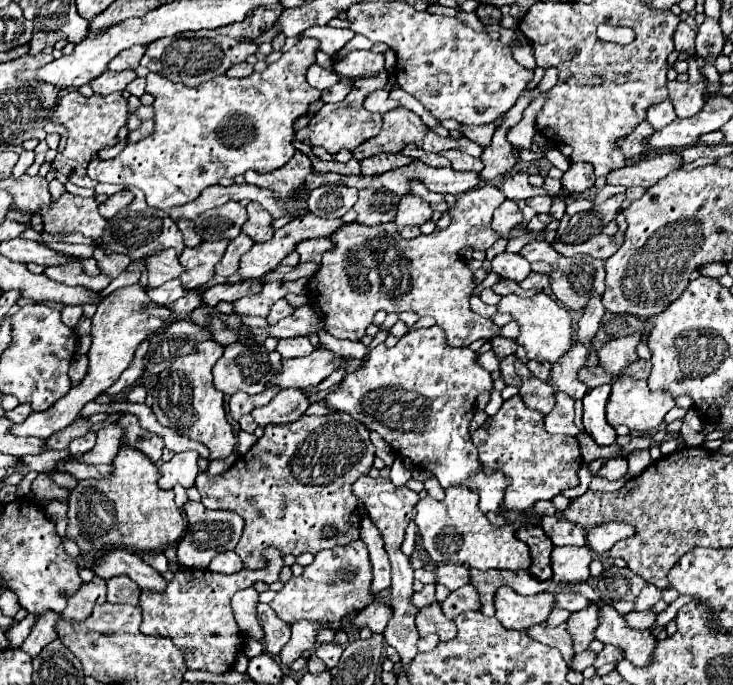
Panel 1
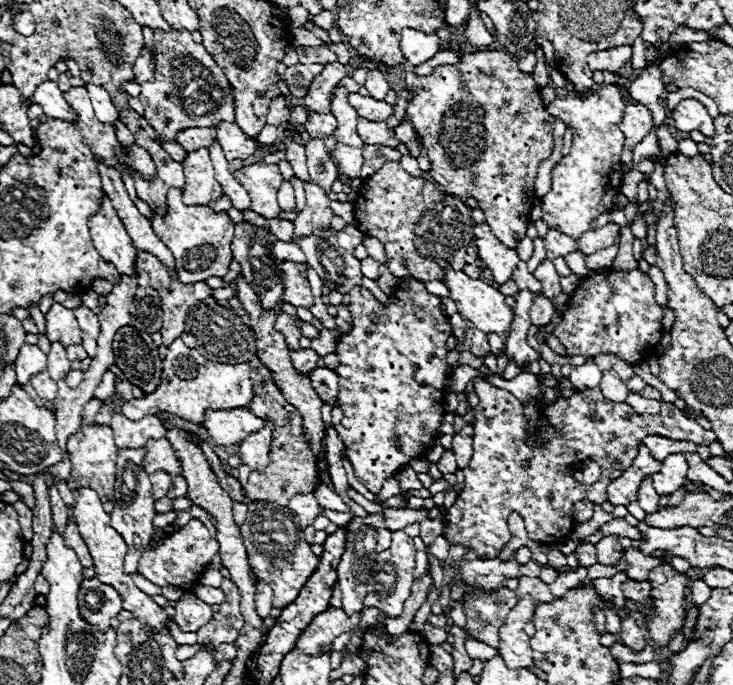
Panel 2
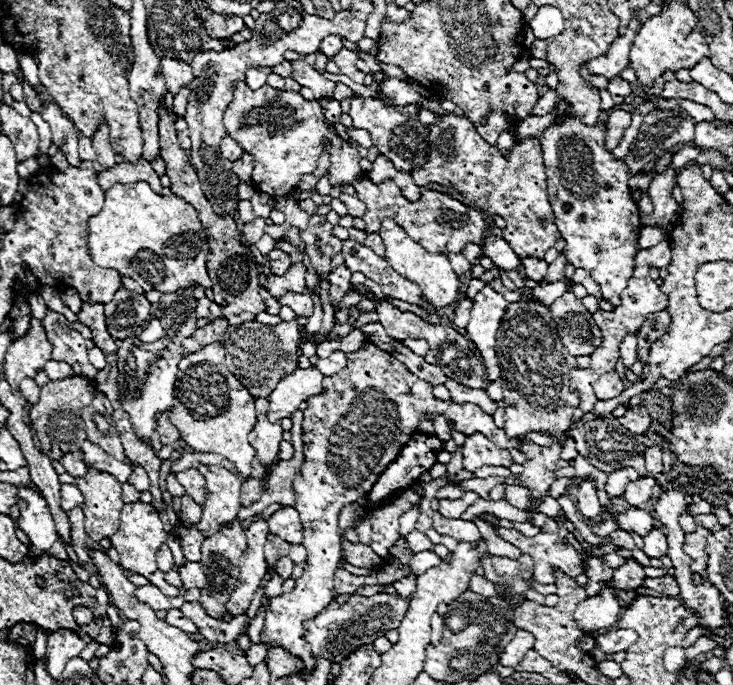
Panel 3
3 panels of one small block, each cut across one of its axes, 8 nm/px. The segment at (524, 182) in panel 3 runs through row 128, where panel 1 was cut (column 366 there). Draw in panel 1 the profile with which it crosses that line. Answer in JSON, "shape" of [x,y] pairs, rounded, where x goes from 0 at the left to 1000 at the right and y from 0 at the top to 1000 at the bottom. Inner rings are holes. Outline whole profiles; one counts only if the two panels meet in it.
{"shape":[[[450,601],[445,607],[412,607],[407,616],[390,622],[366,622],[360,636],[322,672],[322,677],[300,692],[286,695],[273,689],[267,698],[267,712],[276,721],[276,736],[286,745],[317,745],[333,756],[333,777],[319,800],[319,806],[333,818],[336,829],[357,829],[357,800],[377,797],[385,809],[409,812],[412,806],[437,806],[442,800],[456,800],[491,785],[491,753],[488,727],[480,718],[483,701],[499,695],[510,674],[510,648],[505,645],[505,631],[488,619],[480,607],[469,601]],[[456,765],[461,782],[442,788],[439,771]]]}

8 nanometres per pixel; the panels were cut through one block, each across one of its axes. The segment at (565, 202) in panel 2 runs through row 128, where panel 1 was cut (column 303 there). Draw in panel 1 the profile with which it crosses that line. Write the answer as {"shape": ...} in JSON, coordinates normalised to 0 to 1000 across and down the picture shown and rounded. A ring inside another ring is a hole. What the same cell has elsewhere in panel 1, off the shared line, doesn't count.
{"shape":[[[486,788],[472,797],[458,797],[453,803],[434,806],[428,820],[415,829],[415,838],[398,841],[368,879],[368,885],[393,911],[420,905],[461,923],[467,920],[467,905],[472,899],[491,893],[497,885],[510,879],[513,867],[505,864],[505,853],[508,829],[502,800],[499,794],[494,794],[494,788]]]}

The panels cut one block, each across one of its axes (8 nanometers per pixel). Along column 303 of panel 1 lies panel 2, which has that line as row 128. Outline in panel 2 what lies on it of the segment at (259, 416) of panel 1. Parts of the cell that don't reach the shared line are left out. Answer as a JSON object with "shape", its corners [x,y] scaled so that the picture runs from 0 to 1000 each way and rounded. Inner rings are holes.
{"shape":[[[551,175],[546,184],[535,187],[535,196],[540,196],[540,201],[557,213],[557,219],[565,231],[573,228],[573,199],[557,175]]]}

